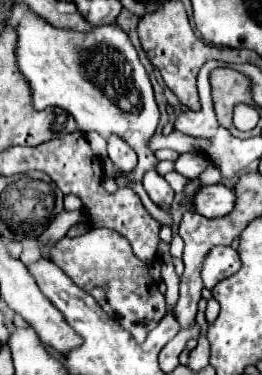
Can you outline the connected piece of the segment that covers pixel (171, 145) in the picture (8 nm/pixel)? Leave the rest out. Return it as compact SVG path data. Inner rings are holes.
M173 130L169 135L155 134L149 142L149 148L153 152L159 149L173 149L177 150L179 154L190 152L195 150L205 150L209 147L210 142L208 140L191 138L191 136L185 136L177 130Z

